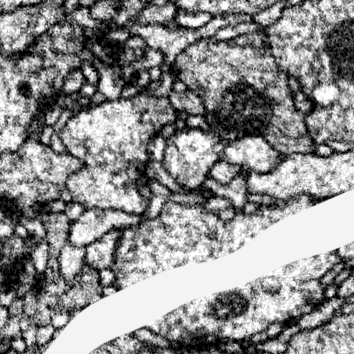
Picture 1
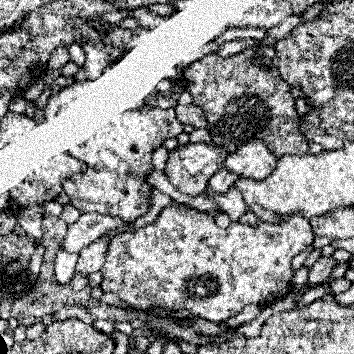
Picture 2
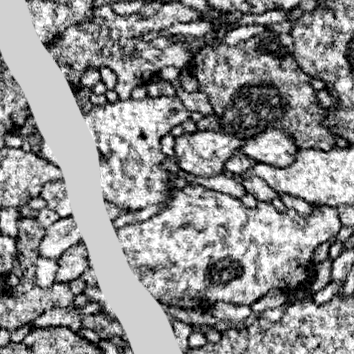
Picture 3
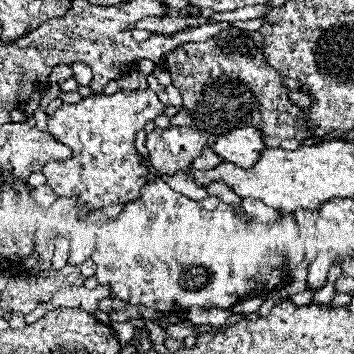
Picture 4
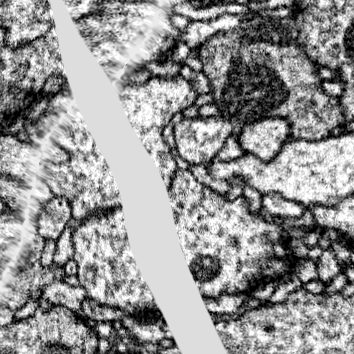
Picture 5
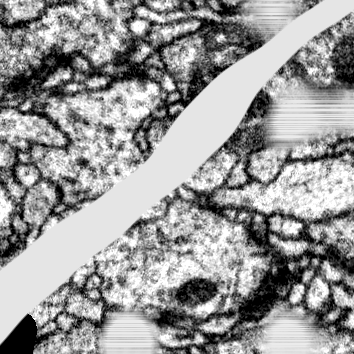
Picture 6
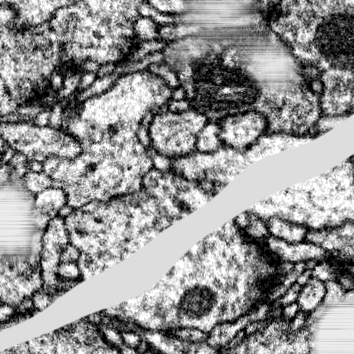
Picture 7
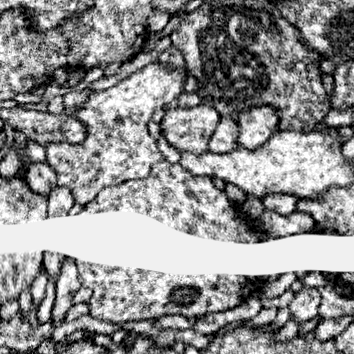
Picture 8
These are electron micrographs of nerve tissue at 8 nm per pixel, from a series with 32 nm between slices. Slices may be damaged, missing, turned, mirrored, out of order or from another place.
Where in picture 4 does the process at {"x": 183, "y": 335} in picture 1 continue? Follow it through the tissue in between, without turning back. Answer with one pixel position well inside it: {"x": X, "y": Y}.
{"x": 148, "y": 258}

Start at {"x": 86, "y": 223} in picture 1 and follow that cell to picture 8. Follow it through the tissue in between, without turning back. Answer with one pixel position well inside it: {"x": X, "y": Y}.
{"x": 61, "y": 204}

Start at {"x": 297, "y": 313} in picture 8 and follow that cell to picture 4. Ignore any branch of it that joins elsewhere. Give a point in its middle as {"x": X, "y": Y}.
{"x": 318, "y": 273}

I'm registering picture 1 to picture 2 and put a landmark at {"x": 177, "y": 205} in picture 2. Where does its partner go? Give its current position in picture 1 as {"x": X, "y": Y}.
{"x": 180, "y": 198}

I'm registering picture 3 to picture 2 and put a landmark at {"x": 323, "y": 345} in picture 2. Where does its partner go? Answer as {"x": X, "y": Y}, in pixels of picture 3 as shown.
{"x": 345, "y": 340}

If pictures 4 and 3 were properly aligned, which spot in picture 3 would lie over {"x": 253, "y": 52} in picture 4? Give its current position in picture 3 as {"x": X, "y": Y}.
{"x": 285, "y": 54}

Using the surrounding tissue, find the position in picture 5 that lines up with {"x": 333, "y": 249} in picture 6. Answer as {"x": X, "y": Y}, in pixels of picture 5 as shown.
{"x": 339, "y": 234}

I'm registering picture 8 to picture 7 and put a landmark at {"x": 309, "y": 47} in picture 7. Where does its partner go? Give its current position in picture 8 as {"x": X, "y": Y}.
{"x": 317, "y": 40}

